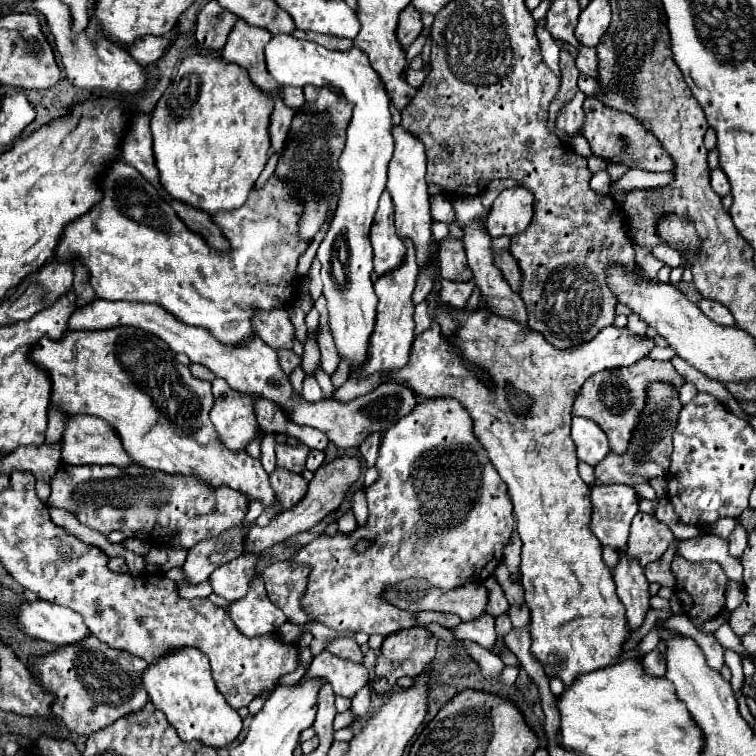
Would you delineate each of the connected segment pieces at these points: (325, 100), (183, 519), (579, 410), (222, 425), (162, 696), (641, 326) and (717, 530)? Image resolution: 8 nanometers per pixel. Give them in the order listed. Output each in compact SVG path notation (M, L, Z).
M304 87L306 103L300 107L300 113L292 119L288 139L284 149L278 153L278 165L276 175L282 177L282 183L288 185L290 191L294 191L294 197L302 203L304 211L298 221L298 235L300 239L308 241L308 213L326 213L324 221L326 225L332 223L332 213L336 211L338 197L340 197L340 167L338 157L346 143L346 127L352 117L352 105L346 103L346 99L330 87Z
M130 463L128 467L60 465L50 487L52 493L46 505L70 511L84 527L102 535L124 531L148 545L158 545L160 541L160 547L178 545L190 549L204 539L220 537L230 529L242 527L248 513L248 497L240 491L226 485L206 485L196 475L172 475L146 469L138 463Z
M642 359L640 363L634 363L630 367L620 367L620 369L606 371L606 373L612 373L612 377L596 375L596 377L590 377L582 385L582 389L576 395L572 413L580 415L580 417L588 417L594 423L598 423L610 441L610 449L614 453L622 455L628 451L628 443L632 439L632 433L636 431L636 427L640 423L640 413L648 401L650 383L662 381L662 383L674 385L674 389L680 389L686 381L672 367L670 361L654 361L654 359Z
M218 377L212 381L212 395L214 405L210 409L210 421L216 427L218 439L230 451L244 451L250 441L264 437L254 413L260 395L234 391Z
M194 647L174 649L156 657L156 661L148 663L144 669L142 685L146 687L150 701L156 705L156 709L164 711L182 741L196 739L210 747L226 747L242 729L240 715L226 703L224 695L218 693L214 685L208 657Z
M628 315L628 323L626 323L626 329L630 331L630 333L634 333L634 335L646 335L646 323L644 321L640 321L640 317L638 315Z
M724 517L724 519L720 519L720 521L712 523L712 525L710 525L710 527L706 527L706 529L708 529L708 533L712 533L712 535L718 535L718 537L728 539L728 537L730 537L730 533L734 531L734 527L736 527L736 521L734 521L734 519L730 519L730 517Z

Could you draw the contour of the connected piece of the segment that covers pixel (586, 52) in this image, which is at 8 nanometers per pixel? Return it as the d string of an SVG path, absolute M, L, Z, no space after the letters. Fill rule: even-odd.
M580 47L578 57L576 57L576 65L578 65L582 75L598 79L598 65L596 65L596 61L598 61L598 57L596 57L592 47Z

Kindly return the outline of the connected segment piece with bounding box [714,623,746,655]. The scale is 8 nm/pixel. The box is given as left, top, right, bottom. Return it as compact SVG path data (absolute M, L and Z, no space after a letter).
M724 623L718 631L714 631L714 637L718 639L718 643L722 645L722 647L726 647L726 649L732 649L732 651L736 651L736 653L746 653L746 649L742 649L742 643L740 643L740 639L734 635L734 631L730 631L730 627Z

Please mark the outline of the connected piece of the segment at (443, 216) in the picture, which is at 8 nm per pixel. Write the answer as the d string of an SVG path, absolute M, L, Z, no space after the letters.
M430 195L430 211L434 219L440 219L444 223L454 221L454 211L450 201L444 195Z

